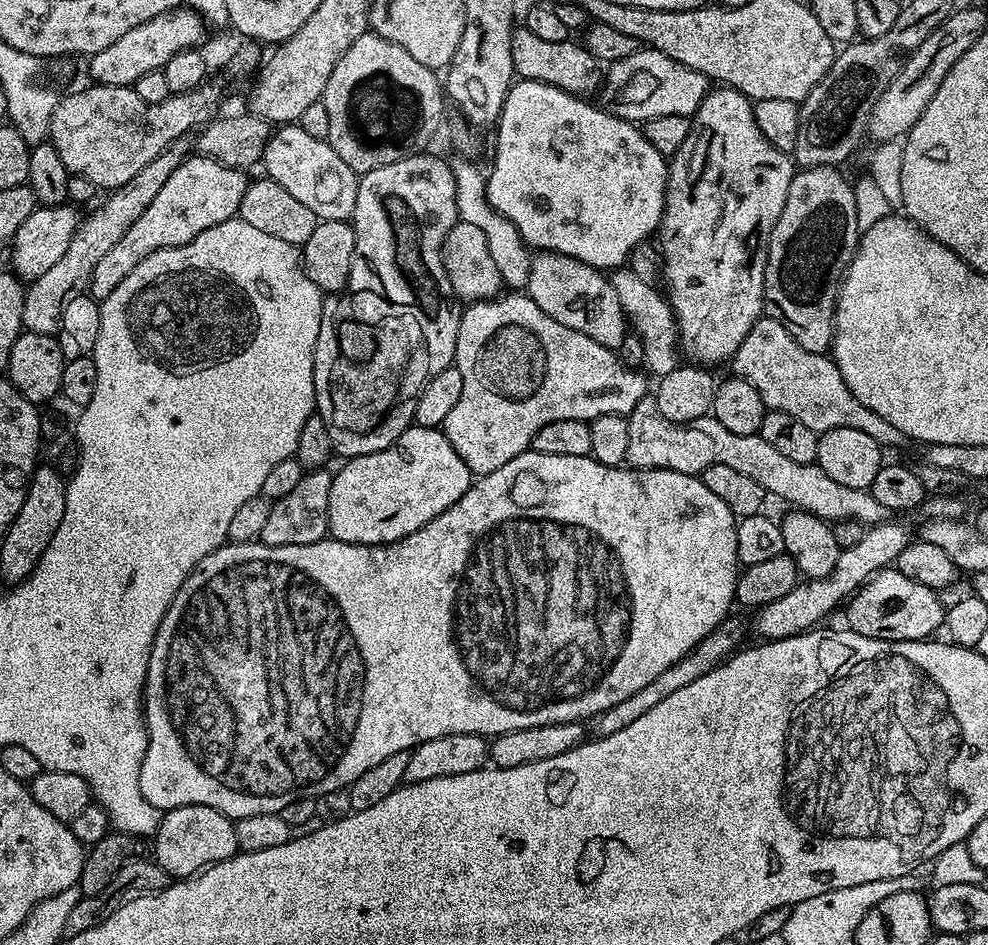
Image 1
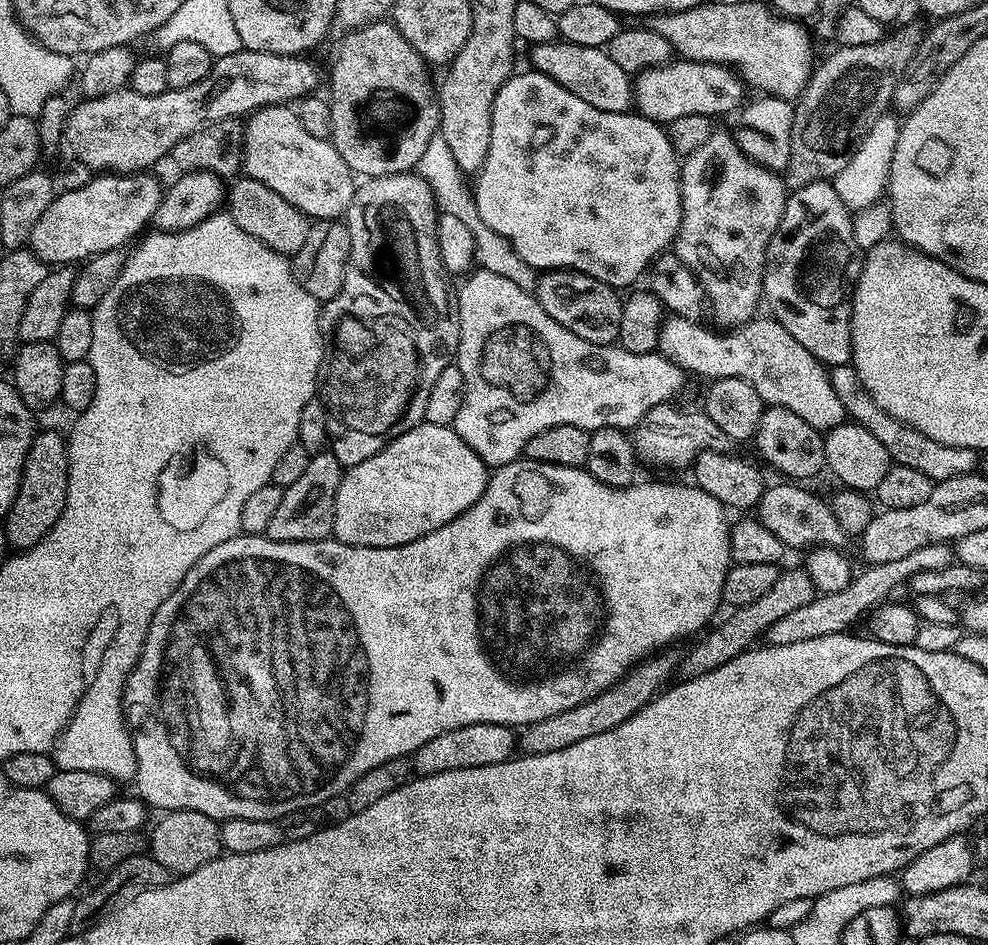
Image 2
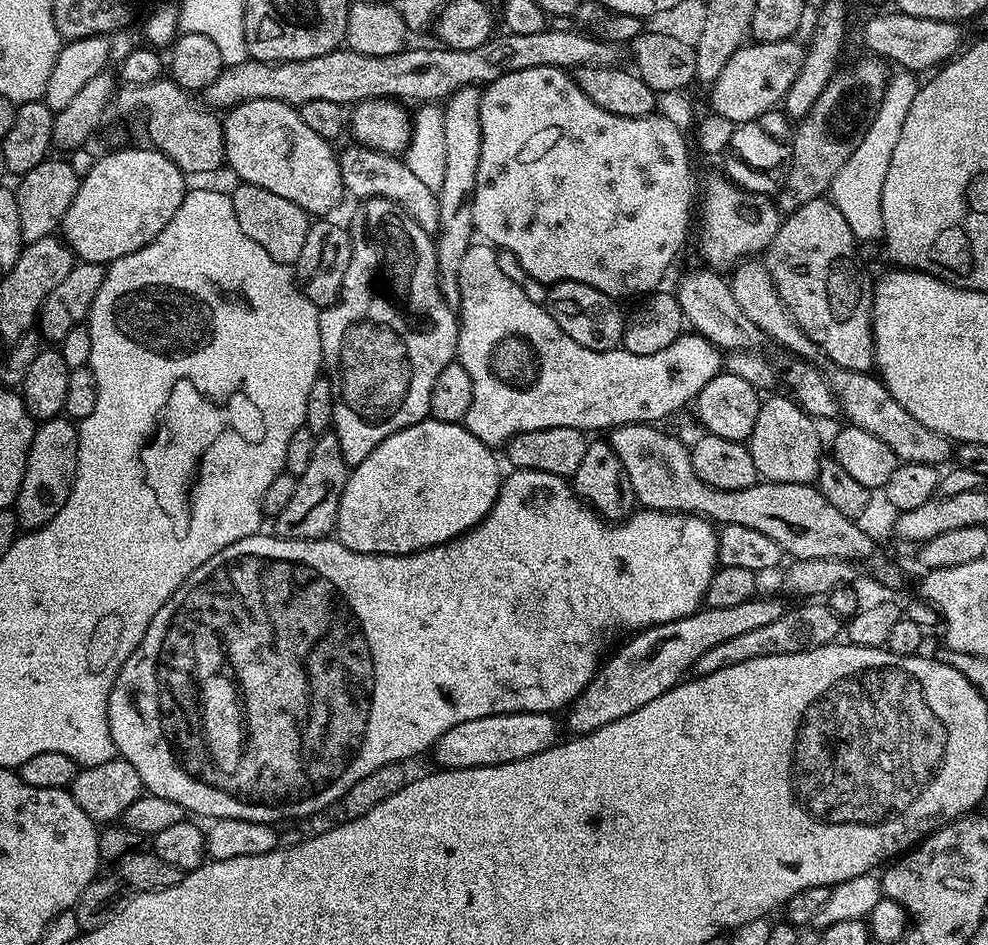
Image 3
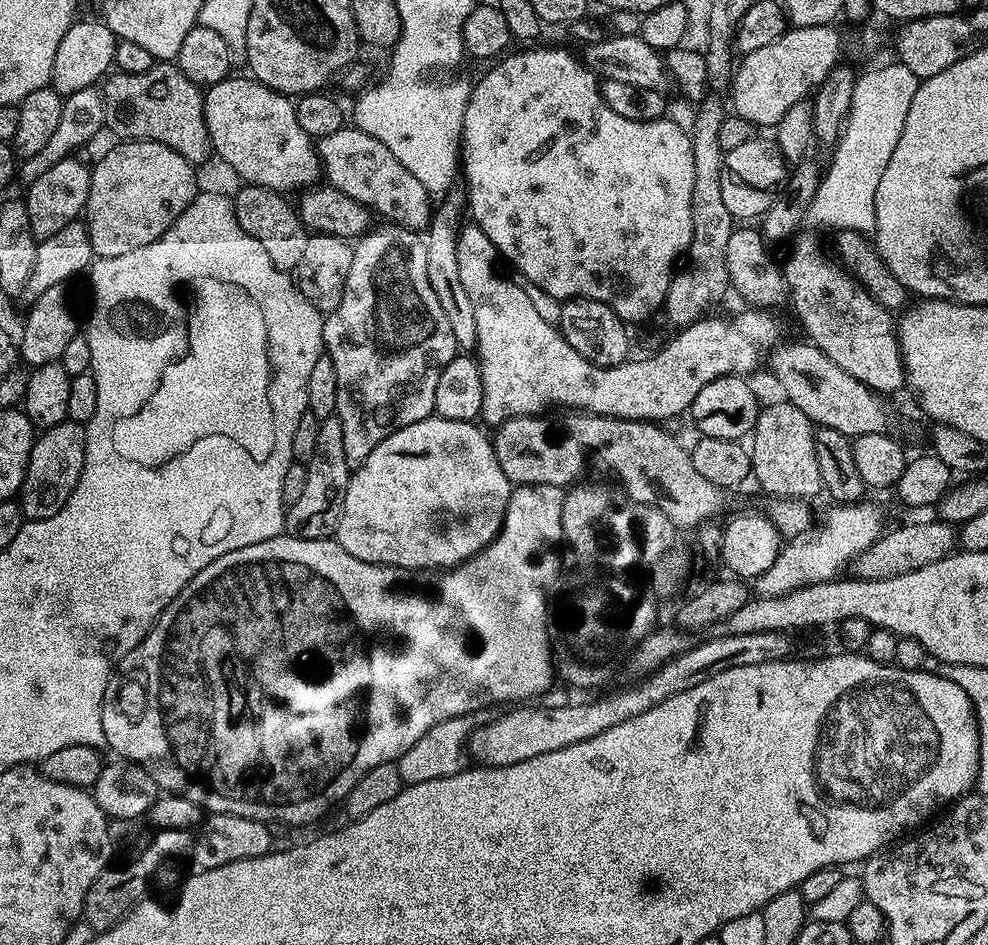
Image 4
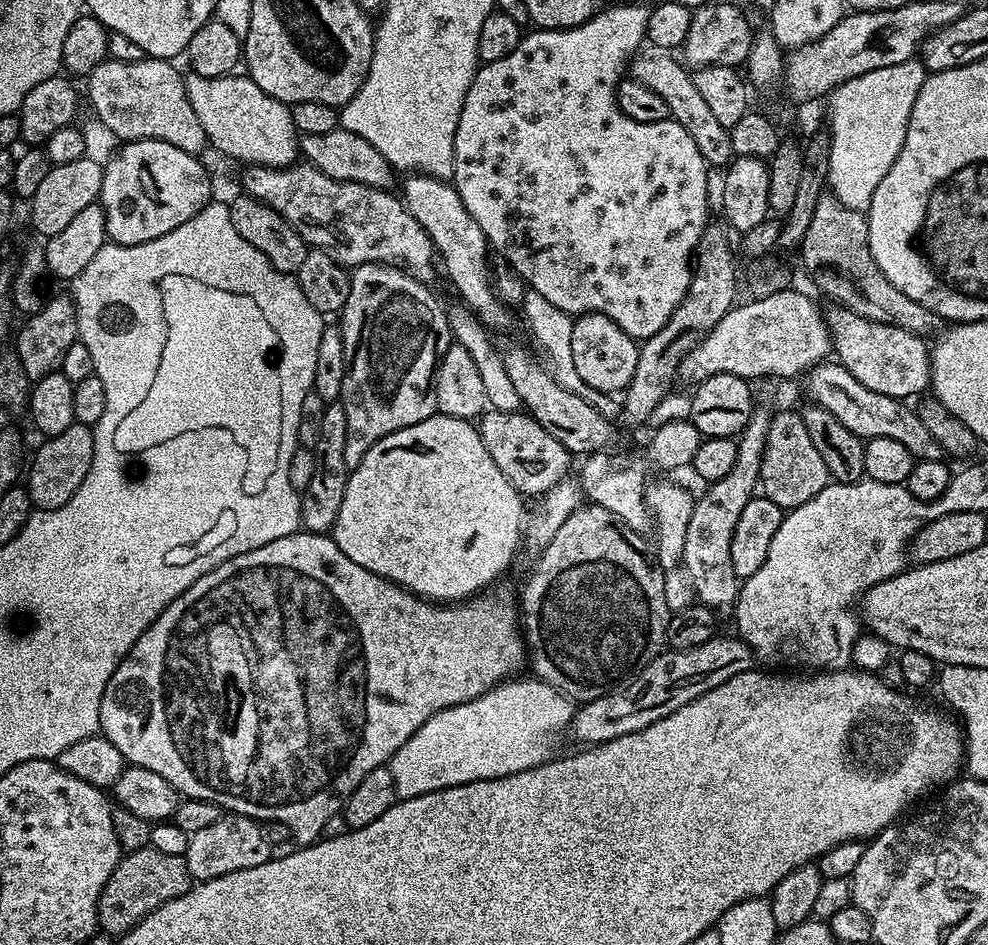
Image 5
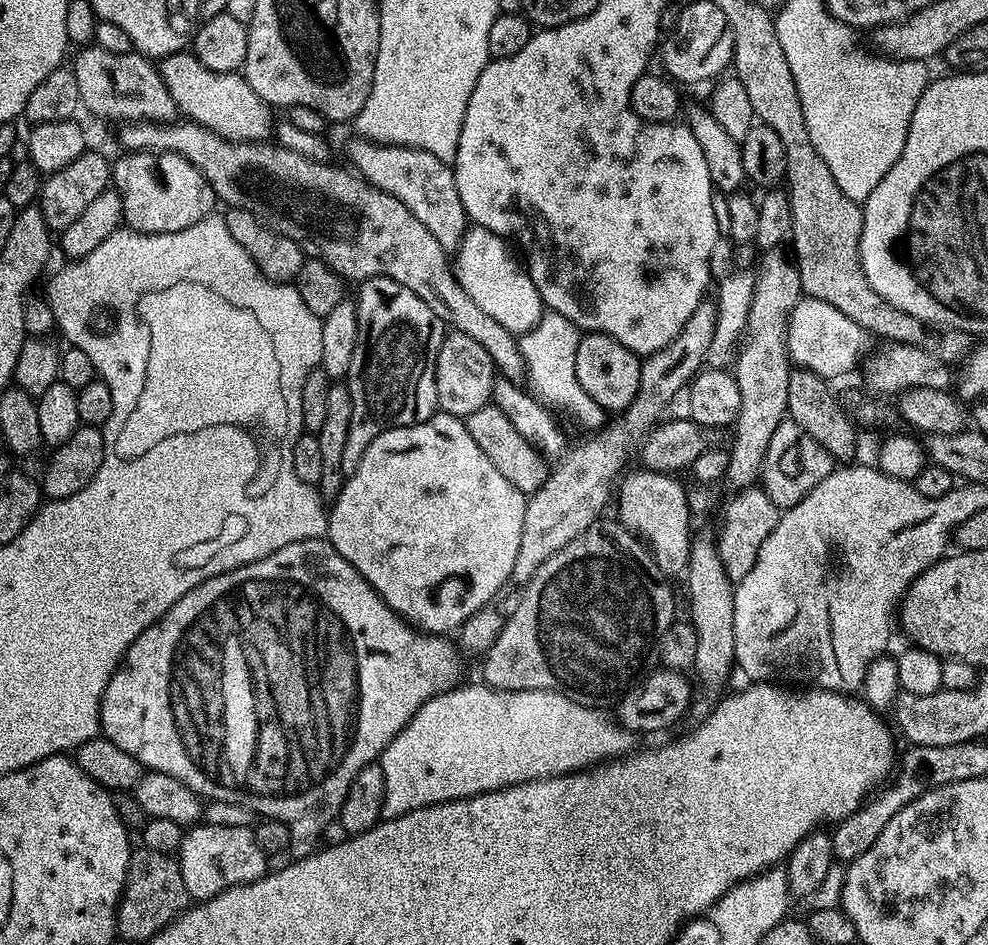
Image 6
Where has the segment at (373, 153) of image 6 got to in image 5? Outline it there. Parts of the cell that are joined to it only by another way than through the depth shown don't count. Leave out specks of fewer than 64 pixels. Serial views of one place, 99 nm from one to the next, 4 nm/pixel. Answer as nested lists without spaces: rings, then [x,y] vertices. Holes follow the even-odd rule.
[[[408,174],[403,178],[404,205],[432,240],[432,247],[442,265],[443,275],[445,272],[456,287],[456,292],[460,295],[457,297],[467,304],[489,329],[506,327],[512,316],[508,313],[509,305],[500,299],[490,272],[488,276],[490,245],[486,234],[482,234],[482,226],[478,226],[478,222],[470,218],[470,210],[462,206],[462,198],[449,181],[423,174]]]

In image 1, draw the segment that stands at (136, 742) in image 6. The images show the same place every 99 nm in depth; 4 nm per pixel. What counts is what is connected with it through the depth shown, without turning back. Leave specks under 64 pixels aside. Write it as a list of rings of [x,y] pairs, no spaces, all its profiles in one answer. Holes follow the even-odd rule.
[[[526,451],[510,458],[506,466],[498,466],[490,474],[473,479],[472,485],[438,518],[426,522],[422,530],[414,530],[406,538],[393,544],[347,544],[341,540],[325,538],[307,544],[306,546],[266,546],[259,542],[250,544],[233,544],[225,542],[215,548],[206,559],[196,566],[193,572],[182,582],[170,610],[162,618],[158,626],[158,634],[154,638],[150,666],[144,683],[144,725],[148,727],[148,745],[146,754],[142,758],[140,771],[140,785],[142,798],[150,802],[150,806],[161,810],[181,808],[197,804],[210,806],[222,814],[226,814],[232,821],[250,818],[250,814],[274,814],[280,812],[282,806],[290,806],[298,798],[321,798],[327,792],[336,792],[347,789],[370,766],[378,766],[382,758],[390,758],[390,754],[407,752],[417,744],[426,742],[430,738],[442,738],[446,734],[478,734],[485,738],[495,738],[510,730],[526,730],[530,726],[550,726],[551,724],[565,724],[566,722],[588,722],[599,712],[610,710],[610,706],[618,706],[630,694],[638,694],[642,686],[654,682],[658,674],[670,670],[678,658],[682,658],[690,650],[694,650],[710,634],[710,630],[717,628],[724,617],[733,611],[736,598],[736,577],[738,575],[738,546],[736,545],[736,522],[738,517],[706,486],[699,476],[682,474],[674,470],[661,468],[629,468],[617,466],[611,468],[593,460],[591,456],[563,456],[562,454],[542,454],[541,452]]]

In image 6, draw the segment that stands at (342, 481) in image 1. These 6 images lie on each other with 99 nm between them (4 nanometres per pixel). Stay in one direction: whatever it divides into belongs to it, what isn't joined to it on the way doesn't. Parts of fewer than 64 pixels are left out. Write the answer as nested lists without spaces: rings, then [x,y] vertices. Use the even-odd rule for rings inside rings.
[[[437,414],[431,416],[421,424],[411,424],[405,428],[391,428],[374,438],[370,446],[362,454],[360,461],[356,463],[354,471],[347,473],[346,479],[341,483],[340,492],[331,501],[328,513],[328,543],[370,582],[370,586],[400,616],[403,616],[409,624],[429,634],[452,634],[471,618],[478,610],[492,603],[500,595],[502,589],[511,581],[514,570],[514,558],[518,555],[518,546],[522,542],[522,518],[526,514],[526,496],[510,486],[505,476],[501,474],[482,454],[482,450],[474,438],[470,438],[470,430],[466,430],[463,419],[459,416],[445,416]]]

